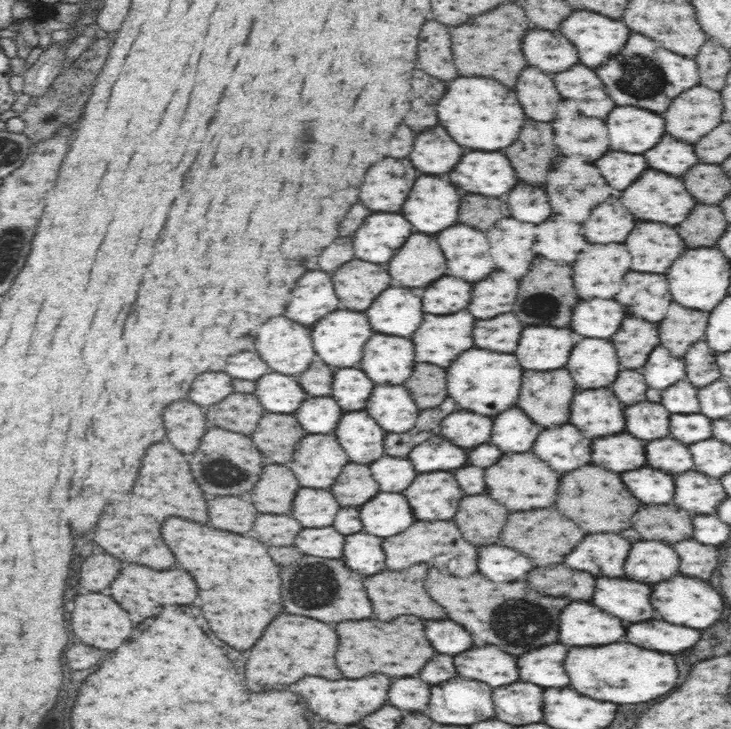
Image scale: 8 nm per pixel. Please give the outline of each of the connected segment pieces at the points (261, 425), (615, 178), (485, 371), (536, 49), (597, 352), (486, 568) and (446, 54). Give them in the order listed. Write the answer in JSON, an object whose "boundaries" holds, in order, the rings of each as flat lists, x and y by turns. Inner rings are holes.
{"boundaries":[[[266,412,249,436,267,461,284,465,292,462,295,446,305,434,294,414]],[[608,152,600,160,596,160,598,170,616,190,628,188,640,174,648,168,646,158,642,154,624,154,624,152]],[[472,348,456,358,448,368,448,394,460,404,464,410,472,410,484,416,496,416,512,406,516,406,516,398,522,386,522,366,514,354,498,354,490,350]],[[530,30,524,36,522,50,530,64,534,64,536,68,540,68,548,74,550,72,558,74,558,72,564,72,564,70,572,68,574,64,578,64,576,48,558,30,554,30,554,32],[552,56,556,60,552,60]],[[584,338,574,346,566,368,572,374,574,382,584,390,604,388,612,384,620,372,612,342,594,338]],[[484,546,480,548,478,570,492,582,526,580,530,572,530,558,506,546]],[[426,22,420,32,418,66,440,80,452,80,458,76,452,60,452,42,448,28,440,22]]]}

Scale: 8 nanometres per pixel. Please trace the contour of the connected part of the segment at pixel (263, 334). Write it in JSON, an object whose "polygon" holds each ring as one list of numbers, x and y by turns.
{"polygon":[[284,316,270,318,268,322,264,322,264,326,260,326,260,332,256,338,256,348,270,369,291,377,306,372,308,366,317,359,312,344,311,329,300,323,296,324]]}

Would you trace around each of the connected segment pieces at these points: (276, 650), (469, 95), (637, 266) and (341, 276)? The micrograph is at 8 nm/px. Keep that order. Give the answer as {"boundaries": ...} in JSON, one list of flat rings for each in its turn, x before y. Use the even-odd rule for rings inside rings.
{"boundaries":[[[280,614,266,630,264,636,250,650,246,662,246,682,254,692,274,690,276,682,298,682,304,676,322,676,322,678,340,678,336,668,336,650,338,636,334,628,326,622,316,622,312,618,302,618,294,614],[300,650,300,652,292,652]],[[456,78,450,82,448,92,438,104,440,124,450,132,450,136,472,150,496,152,508,148,520,134,524,126,524,110,516,98,516,92,504,88,492,78]],[[640,224,626,240,632,254,632,270,666,274,672,262,686,250,676,228,664,224]],[[352,260,332,274,334,290,348,310,368,310,380,292,390,288,390,274,386,264,374,266,372,262]]]}

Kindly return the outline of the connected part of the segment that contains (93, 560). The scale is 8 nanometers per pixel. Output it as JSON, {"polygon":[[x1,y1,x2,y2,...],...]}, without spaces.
{"polygon":[[110,554,90,556,80,566,80,584,90,592,100,592,110,586,110,582,118,576,120,568,120,560]]}

